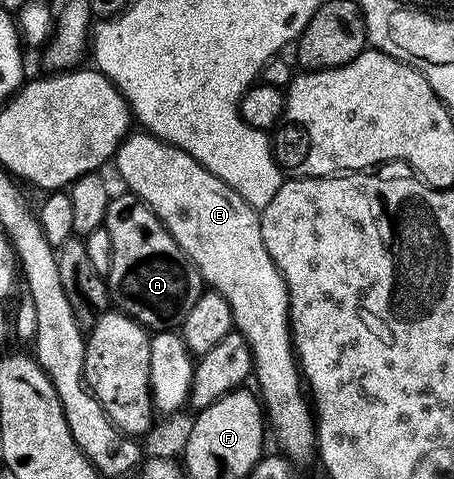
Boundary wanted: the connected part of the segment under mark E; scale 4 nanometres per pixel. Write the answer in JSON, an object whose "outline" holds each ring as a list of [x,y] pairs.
{"outline":[[[137,130],[125,137],[125,141],[117,147],[115,165],[121,175],[124,186],[146,204],[161,220],[163,226],[171,234],[171,238],[182,248],[183,254],[197,268],[201,279],[210,289],[223,298],[227,298],[227,306],[231,306],[231,314],[236,331],[247,338],[249,349],[253,355],[253,376],[257,380],[260,399],[267,413],[267,424],[271,436],[277,439],[282,453],[290,461],[314,459],[317,434],[315,417],[303,387],[303,377],[297,362],[297,353],[293,351],[293,334],[289,331],[289,291],[281,272],[275,266],[271,254],[267,254],[267,246],[263,246],[261,218],[258,209],[253,208],[246,200],[239,198],[235,190],[231,190],[215,174],[211,174],[195,158],[188,156],[183,149],[167,144],[164,140],[144,131]]]}

